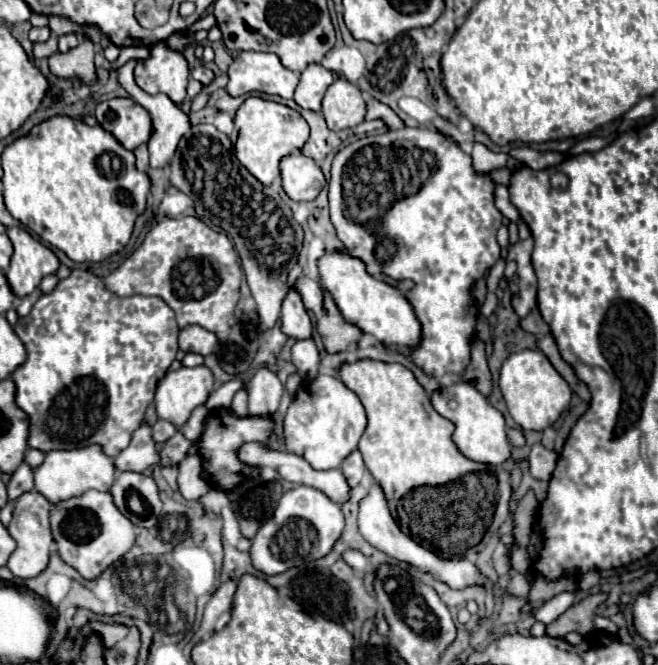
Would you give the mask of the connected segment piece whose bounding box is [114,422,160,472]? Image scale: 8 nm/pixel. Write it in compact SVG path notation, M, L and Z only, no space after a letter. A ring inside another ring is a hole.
M142 422L140 428L136 428L130 444L118 454L114 464L118 470L132 472L144 472L152 464L160 464L160 454L156 452L156 442L152 440L152 428L148 424Z

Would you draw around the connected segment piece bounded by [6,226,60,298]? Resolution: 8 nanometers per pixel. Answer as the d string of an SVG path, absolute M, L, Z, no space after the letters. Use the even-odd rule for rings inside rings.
M8 228L8 236L14 244L14 254L6 278L14 294L22 298L36 290L44 276L54 274L60 262L48 246L44 246L24 228Z

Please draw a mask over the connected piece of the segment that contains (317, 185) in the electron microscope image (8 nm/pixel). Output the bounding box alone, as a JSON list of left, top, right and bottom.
[280,152,326,200]

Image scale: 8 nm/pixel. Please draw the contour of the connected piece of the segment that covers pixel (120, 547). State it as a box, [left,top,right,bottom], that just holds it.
[50,490,136,580]

